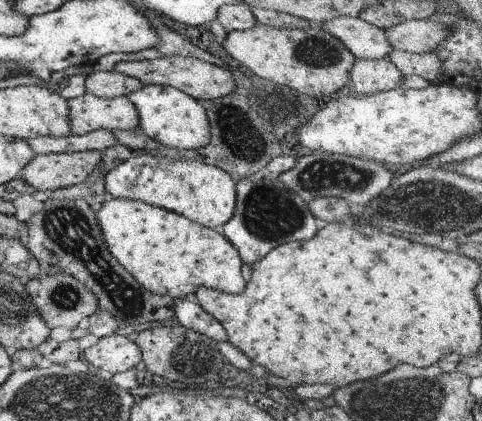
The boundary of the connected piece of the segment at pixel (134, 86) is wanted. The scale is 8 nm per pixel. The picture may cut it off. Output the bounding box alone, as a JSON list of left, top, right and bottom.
[84,70,146,99]

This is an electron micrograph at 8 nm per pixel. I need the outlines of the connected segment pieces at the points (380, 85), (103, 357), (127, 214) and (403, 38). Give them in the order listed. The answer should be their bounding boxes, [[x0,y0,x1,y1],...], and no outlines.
[[350,58,403,96],[84,333,143,374],[96,197,246,302],[385,19,449,53]]

